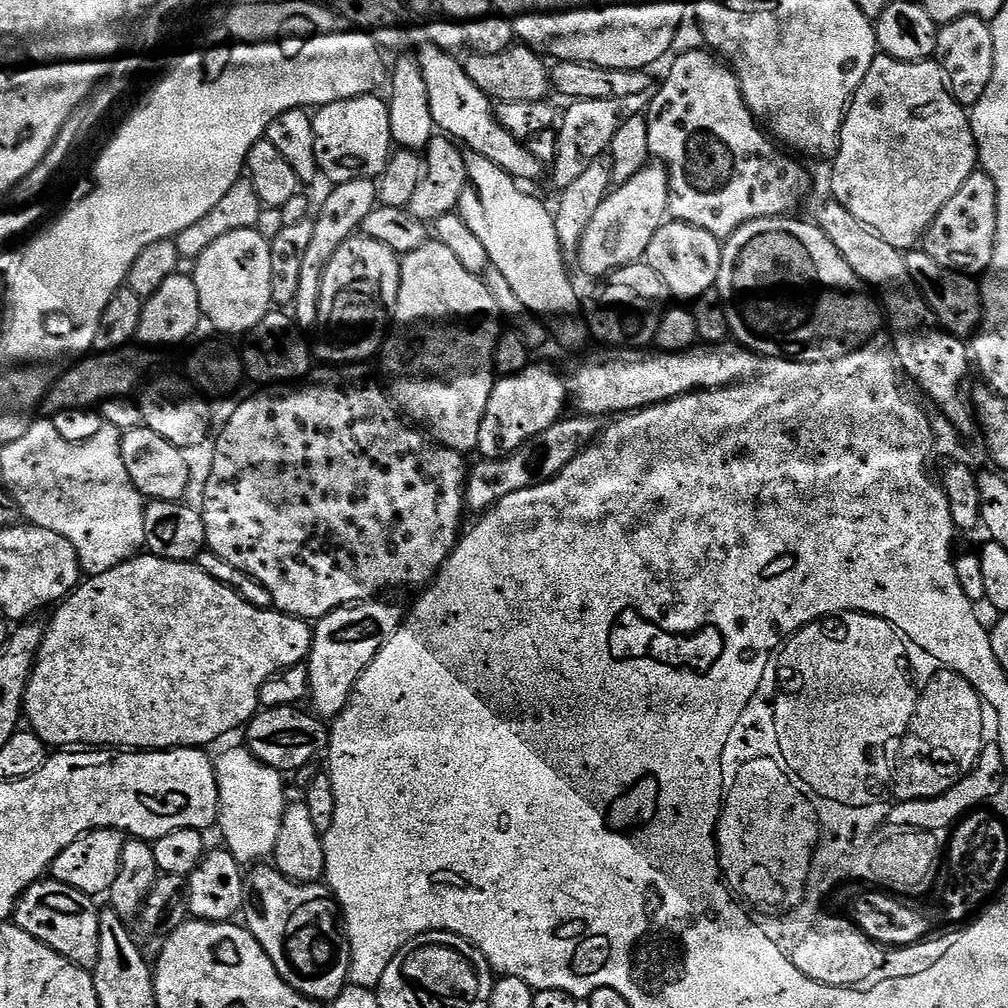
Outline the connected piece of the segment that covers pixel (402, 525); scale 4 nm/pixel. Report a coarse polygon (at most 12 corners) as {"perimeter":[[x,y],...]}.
{"perimeter":[[360,366],[224,424],[207,551],[300,620],[425,587],[469,465]]}

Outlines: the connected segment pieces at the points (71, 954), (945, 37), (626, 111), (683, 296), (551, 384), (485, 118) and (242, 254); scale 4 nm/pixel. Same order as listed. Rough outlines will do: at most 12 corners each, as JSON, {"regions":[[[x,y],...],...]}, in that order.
{"regions":[[[41,878],[14,923],[71,964],[98,962],[93,897]],[[963,16],[938,31],[935,59],[971,110],[994,78],[992,25]],[[651,91],[574,100],[556,132],[556,160],[577,169],[611,149]],[[665,222],[646,262],[669,293],[695,302],[715,289],[717,236]],[[532,362],[497,379],[479,455],[503,460],[554,426],[565,377]],[[424,42],[414,55],[443,135],[517,182],[546,172],[498,122],[463,63]],[[255,228],[206,246],[205,321],[251,333],[273,311],[272,245]]]}

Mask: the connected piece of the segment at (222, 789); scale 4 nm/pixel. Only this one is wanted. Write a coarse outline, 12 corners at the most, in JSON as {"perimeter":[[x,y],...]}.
{"perimeter":[[244,746],[214,763],[223,847],[241,866],[276,850],[282,773]]}

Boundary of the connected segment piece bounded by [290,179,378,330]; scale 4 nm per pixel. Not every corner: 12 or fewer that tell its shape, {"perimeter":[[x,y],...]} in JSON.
{"perimeter":[[375,179],[335,185],[314,216],[290,305],[301,329],[320,319],[330,258],[378,206]]}

